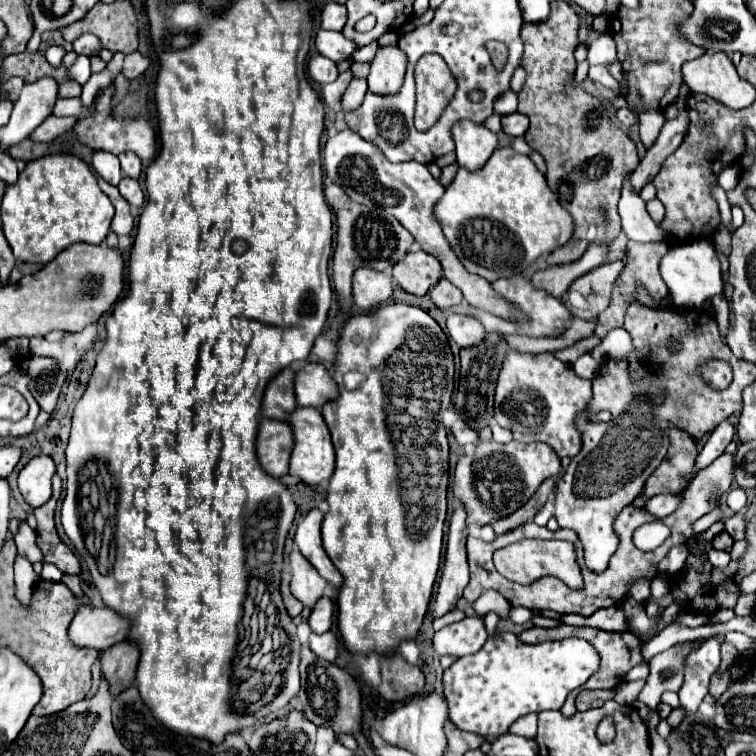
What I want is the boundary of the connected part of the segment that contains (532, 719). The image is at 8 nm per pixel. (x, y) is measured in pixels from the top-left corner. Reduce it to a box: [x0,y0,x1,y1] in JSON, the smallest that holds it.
[509,713,537,739]

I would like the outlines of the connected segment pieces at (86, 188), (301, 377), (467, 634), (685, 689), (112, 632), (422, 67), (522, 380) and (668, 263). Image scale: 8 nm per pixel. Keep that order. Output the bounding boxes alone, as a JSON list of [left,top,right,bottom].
[[1,155,113,265],[295,361,337,409],[433,617,487,655],[679,637,721,715],[69,609,131,651],[415,55,457,131],[495,351,591,457],[661,239,723,309]]

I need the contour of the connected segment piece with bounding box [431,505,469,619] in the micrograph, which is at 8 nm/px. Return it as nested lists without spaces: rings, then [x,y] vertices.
[[[459,505],[449,521],[449,541],[447,541],[447,553],[445,553],[445,565],[441,571],[441,581],[437,585],[435,603],[431,617],[437,619],[451,609],[455,609],[457,601],[463,595],[463,589],[469,583],[469,567],[467,567],[467,553],[465,553],[465,541],[467,541],[467,511]]]

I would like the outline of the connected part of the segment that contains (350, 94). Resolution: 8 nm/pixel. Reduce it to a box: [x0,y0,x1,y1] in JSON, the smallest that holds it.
[343,77,367,109]

